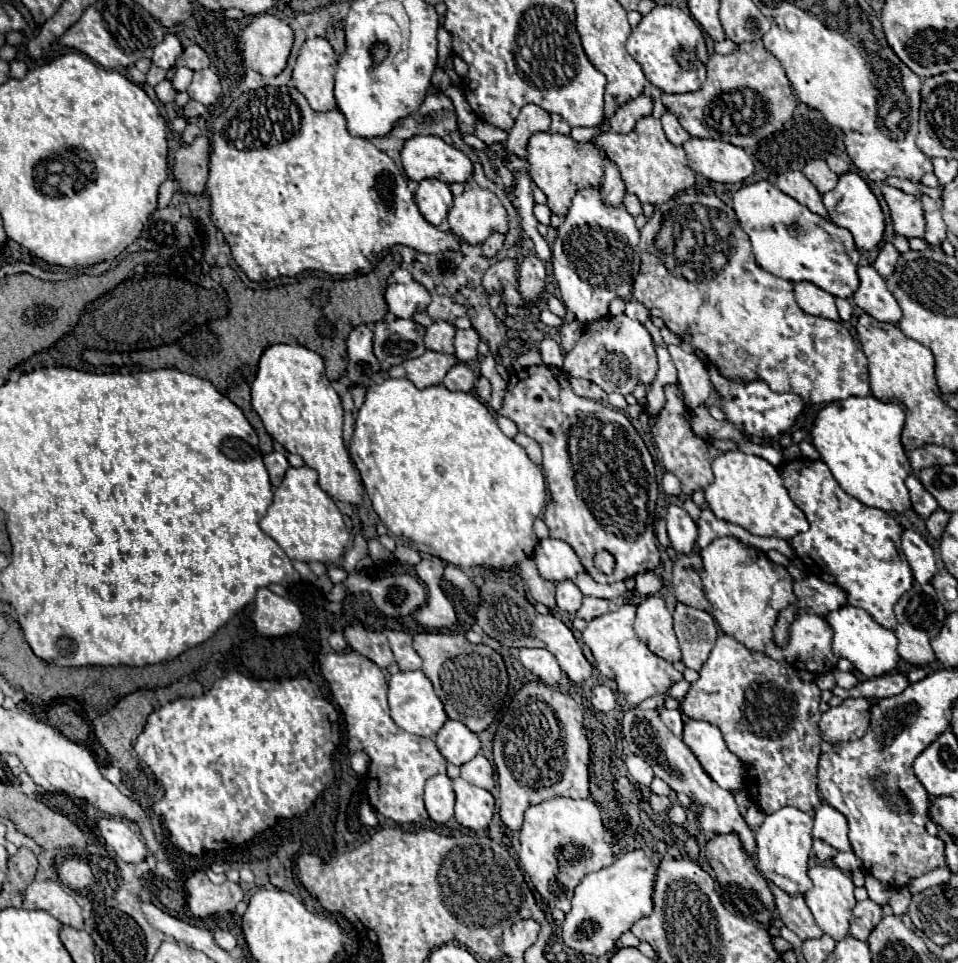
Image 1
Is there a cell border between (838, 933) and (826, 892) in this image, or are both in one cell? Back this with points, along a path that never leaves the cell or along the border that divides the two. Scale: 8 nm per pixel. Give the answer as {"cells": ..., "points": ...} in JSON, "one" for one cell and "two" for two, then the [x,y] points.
{"cells":"one","points":[[830,919]]}

